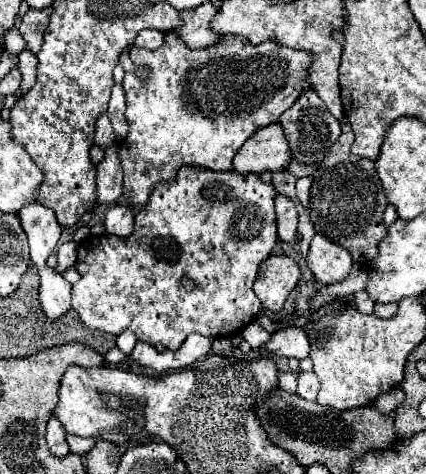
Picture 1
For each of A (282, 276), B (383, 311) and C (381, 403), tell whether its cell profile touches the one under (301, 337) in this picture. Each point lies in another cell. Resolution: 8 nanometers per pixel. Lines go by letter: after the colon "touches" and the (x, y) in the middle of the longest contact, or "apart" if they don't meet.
A: apart
B: apart
C: apart

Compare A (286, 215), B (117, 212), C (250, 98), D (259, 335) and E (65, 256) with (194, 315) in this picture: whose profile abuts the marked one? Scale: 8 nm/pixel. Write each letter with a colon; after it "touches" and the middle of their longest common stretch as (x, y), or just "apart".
A: touches (275, 216)
B: touches (129, 233)
C: touches (176, 178)
D: touches (248, 323)
E: touches (76, 254)

